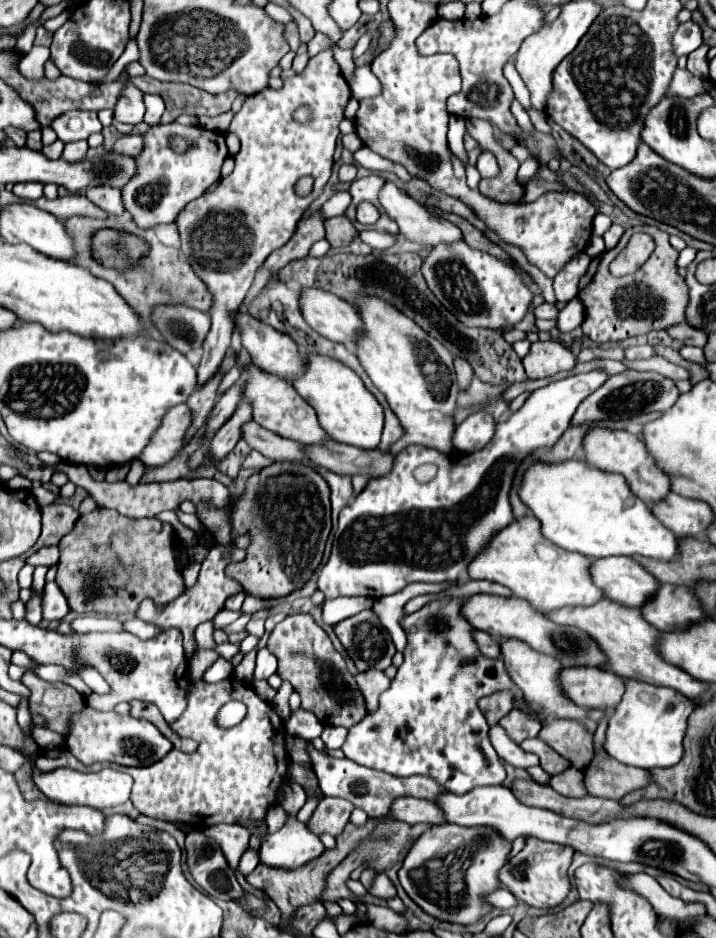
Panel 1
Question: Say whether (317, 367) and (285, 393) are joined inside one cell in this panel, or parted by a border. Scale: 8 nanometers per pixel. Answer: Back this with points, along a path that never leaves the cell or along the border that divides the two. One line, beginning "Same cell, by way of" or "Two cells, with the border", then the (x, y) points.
Two cells, with the border (293, 384), (294, 389), (306, 400), (306, 403), (314, 408), (322, 429), (328, 433), (331, 440)

